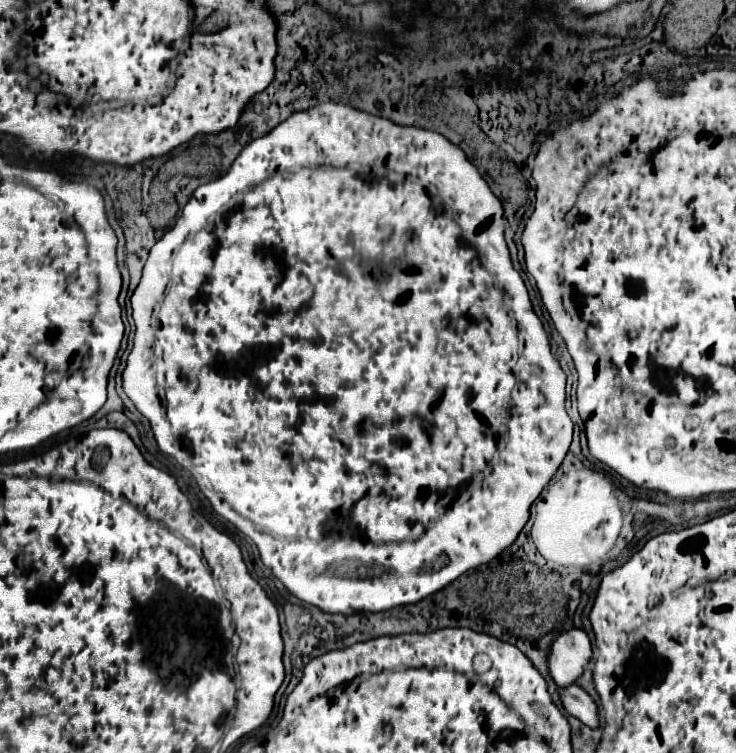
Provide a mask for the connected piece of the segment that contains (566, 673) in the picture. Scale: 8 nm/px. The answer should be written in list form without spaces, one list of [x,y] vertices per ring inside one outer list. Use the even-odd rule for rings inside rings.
[[[568,629],[560,633],[550,645],[550,653],[546,659],[548,671],[558,687],[566,687],[576,683],[586,665],[592,659],[592,643],[586,631]]]

